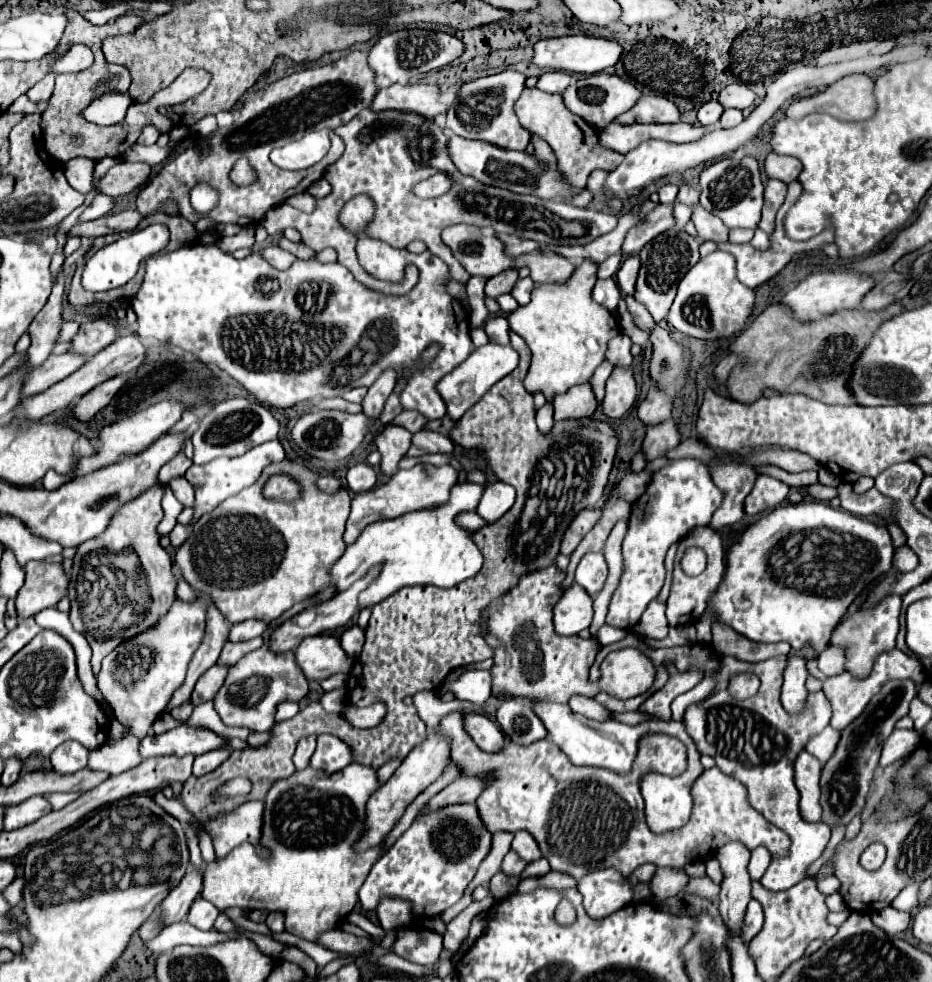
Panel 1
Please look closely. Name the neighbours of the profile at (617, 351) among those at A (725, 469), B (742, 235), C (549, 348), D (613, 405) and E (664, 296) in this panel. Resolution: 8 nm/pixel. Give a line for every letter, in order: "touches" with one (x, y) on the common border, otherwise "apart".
A: apart
B: apart
C: touches (608, 342)
D: touches (622, 367)
E: apart

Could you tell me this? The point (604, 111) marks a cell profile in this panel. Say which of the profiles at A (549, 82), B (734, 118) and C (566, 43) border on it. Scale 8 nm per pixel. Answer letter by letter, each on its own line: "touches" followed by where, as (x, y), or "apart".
A: touches (568, 86)
B: apart
C: touches (592, 73)

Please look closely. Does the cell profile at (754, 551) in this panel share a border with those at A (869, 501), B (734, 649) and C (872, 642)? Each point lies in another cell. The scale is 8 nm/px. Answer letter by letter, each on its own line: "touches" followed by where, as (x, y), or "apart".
A: touches (851, 512)
B: touches (746, 636)
C: touches (831, 632)

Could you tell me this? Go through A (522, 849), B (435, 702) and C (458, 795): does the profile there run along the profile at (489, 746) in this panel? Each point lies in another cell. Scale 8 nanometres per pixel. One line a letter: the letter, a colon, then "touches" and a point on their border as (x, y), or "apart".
A: apart
B: touches (474, 712)
C: apart

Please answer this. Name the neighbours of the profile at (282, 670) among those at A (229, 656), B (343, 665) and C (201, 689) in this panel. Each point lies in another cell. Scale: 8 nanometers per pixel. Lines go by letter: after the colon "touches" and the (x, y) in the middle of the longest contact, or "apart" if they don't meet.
A: touches (246, 654)
B: touches (299, 667)
C: touches (222, 684)

